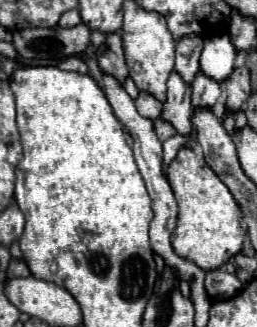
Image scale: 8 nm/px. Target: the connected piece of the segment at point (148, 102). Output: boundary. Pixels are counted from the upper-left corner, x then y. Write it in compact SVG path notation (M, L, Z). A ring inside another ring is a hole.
M141 91L139 97L135 99L135 107L137 111L143 115L143 117L149 117L149 119L157 119L161 115L161 109L163 109L163 103L157 101L151 93L145 93Z

